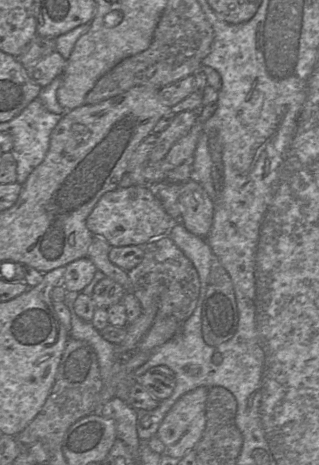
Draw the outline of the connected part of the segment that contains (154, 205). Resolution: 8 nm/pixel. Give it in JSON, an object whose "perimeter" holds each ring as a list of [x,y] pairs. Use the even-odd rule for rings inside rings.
{"perimeter":[[[118,186],[104,194],[86,219],[87,228],[94,236],[106,240],[111,247],[137,245],[168,235],[177,221],[167,214],[160,200],[147,186]]]}

